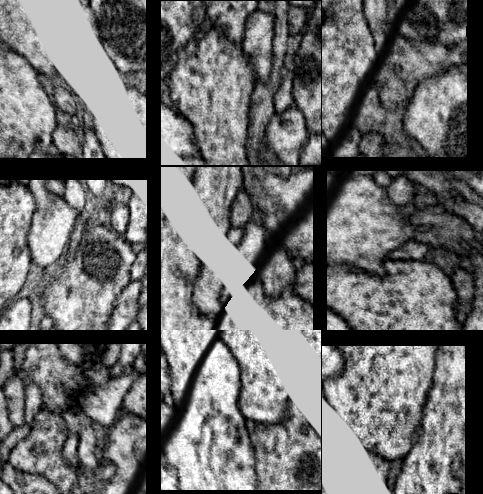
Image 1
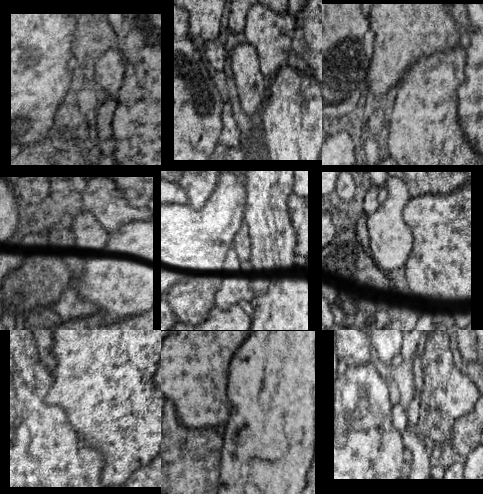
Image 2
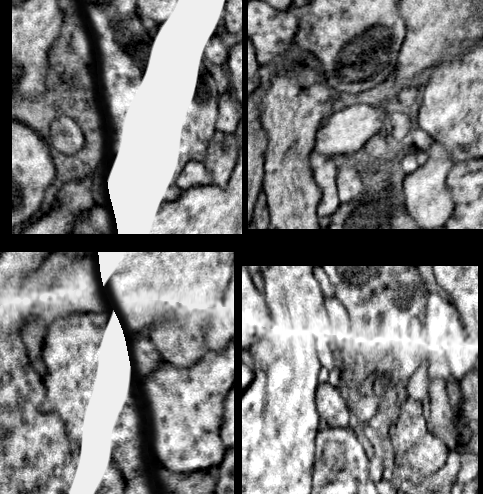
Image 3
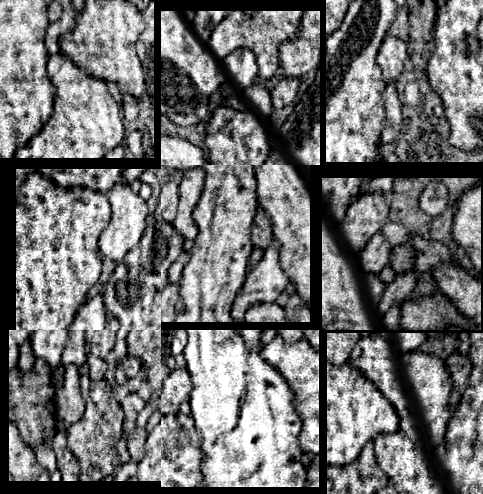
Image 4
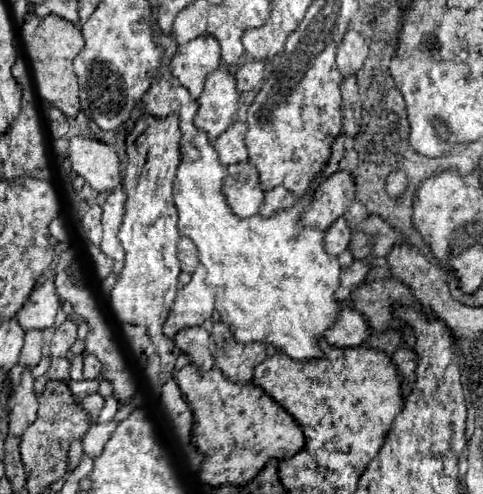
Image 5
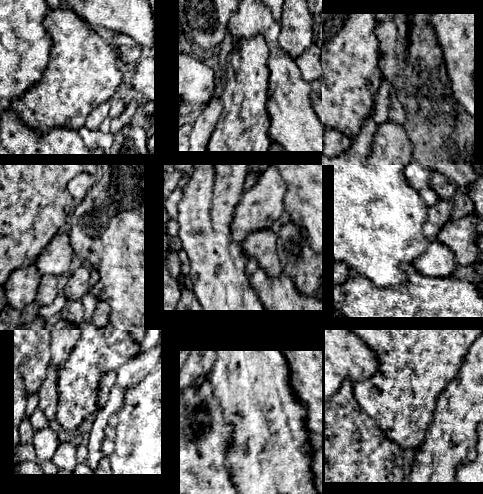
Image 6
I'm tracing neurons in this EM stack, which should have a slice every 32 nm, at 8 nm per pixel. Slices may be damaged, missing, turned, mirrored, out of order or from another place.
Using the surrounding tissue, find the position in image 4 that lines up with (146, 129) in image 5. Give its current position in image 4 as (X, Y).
(226, 123)

